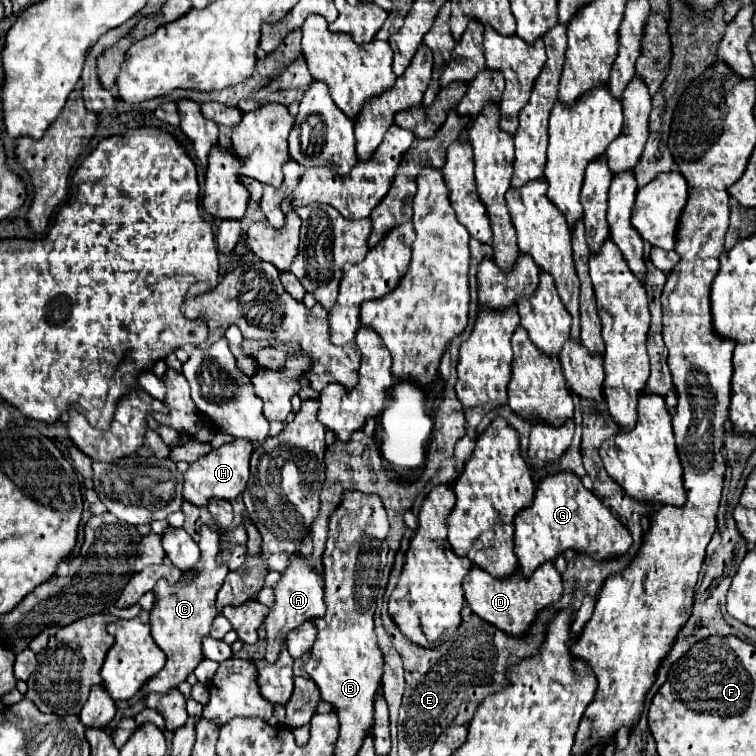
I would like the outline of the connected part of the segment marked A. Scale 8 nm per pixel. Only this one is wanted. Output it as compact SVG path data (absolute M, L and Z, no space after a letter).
M293 554L289 560L289 568L283 572L277 588L275 588L275 606L271 608L269 616L265 618L265 626L267 626L267 652L265 652L265 660L269 664L273 664L283 646L287 644L287 636L289 632L293 632L295 628L299 628L305 622L313 622L319 616L325 616L325 600L323 600L325 588L323 588L323 574L319 570L313 570L309 566L309 560Z

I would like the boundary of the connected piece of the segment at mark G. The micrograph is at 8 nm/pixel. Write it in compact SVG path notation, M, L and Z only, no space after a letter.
M573 472L543 478L537 484L533 506L521 510L515 518L515 554L519 570L527 574L527 578L531 578L537 566L553 562L567 550L585 552L595 560L611 560L627 554L631 542L629 530L593 492L581 484Z

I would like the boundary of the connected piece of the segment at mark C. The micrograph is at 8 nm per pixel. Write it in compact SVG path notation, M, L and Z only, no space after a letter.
M203 526L199 548L201 548L201 560L197 564L199 574L189 586L177 586L177 584L169 586L165 580L159 580L155 586L155 606L151 610L151 632L153 632L153 640L157 642L157 646L165 652L167 664L157 676L153 676L143 686L141 692L135 694L133 700L119 702L119 708L129 708L135 702L145 700L149 696L149 692L167 694L169 690L173 690L181 682L185 682L187 676L199 666L199 662L205 660L201 642L203 642L203 638L207 638L211 634L211 624L213 624L215 616L219 614L215 608L215 596L217 596L219 588L223 586L223 580L229 570L225 568L223 560L219 558L219 534L217 532Z

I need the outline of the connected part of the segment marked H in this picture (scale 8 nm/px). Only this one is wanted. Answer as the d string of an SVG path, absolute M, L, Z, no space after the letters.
M235 440L231 444L223 444L221 448L209 452L207 456L199 458L191 464L191 468L185 472L185 486L183 486L183 498L195 506L207 506L211 498L217 500L235 500L249 480L249 458L251 458L251 444L249 440Z

